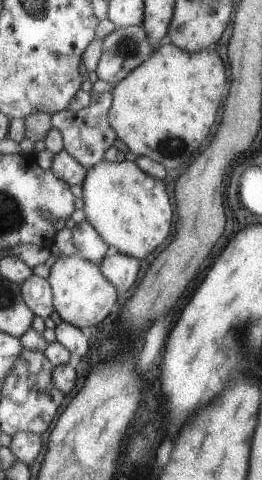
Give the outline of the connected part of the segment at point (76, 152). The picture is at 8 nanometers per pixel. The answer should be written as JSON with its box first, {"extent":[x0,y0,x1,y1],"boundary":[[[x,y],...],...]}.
{"extent":[50,91,116,170],"boundary":[[[109,91],[102,93],[90,92],[90,101],[84,108],[72,112],[69,109],[54,112],[50,115],[50,123],[53,128],[59,130],[62,136],[62,145],[76,161],[88,170],[103,159],[103,152],[113,144],[116,132],[107,122],[107,113],[112,101]]]}

